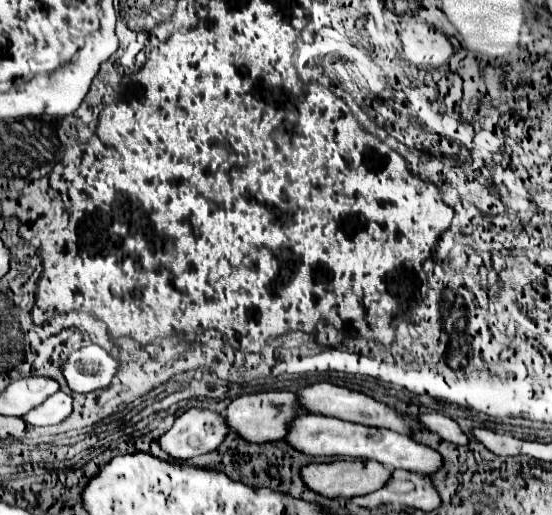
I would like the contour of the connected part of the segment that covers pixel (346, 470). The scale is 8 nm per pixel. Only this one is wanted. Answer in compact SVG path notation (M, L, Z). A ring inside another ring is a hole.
M345 460L345 462L329 462L329 464L307 464L301 468L301 480L303 484L313 490L315 494L323 496L323 498L351 498L351 496L361 496L361 494L369 494L377 488L381 488L381 484L385 484L385 480L389 480L391 470L385 468L383 464L377 464L375 460Z

